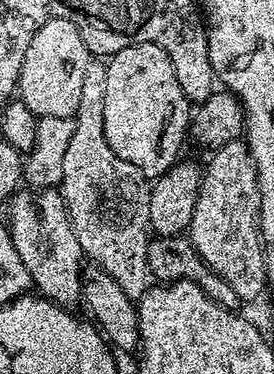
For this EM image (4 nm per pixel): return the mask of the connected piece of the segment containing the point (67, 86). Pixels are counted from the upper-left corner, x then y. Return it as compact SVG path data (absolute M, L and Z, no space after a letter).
M52 18L31 36L31 44L27 44L27 56L23 56L23 68L17 81L17 90L19 91L19 101L27 104L31 113L38 118L43 116L63 116L64 118L73 118L79 108L79 98L82 95L83 76L87 71L87 66L91 61L89 50L85 47L83 36L71 20L62 18Z

